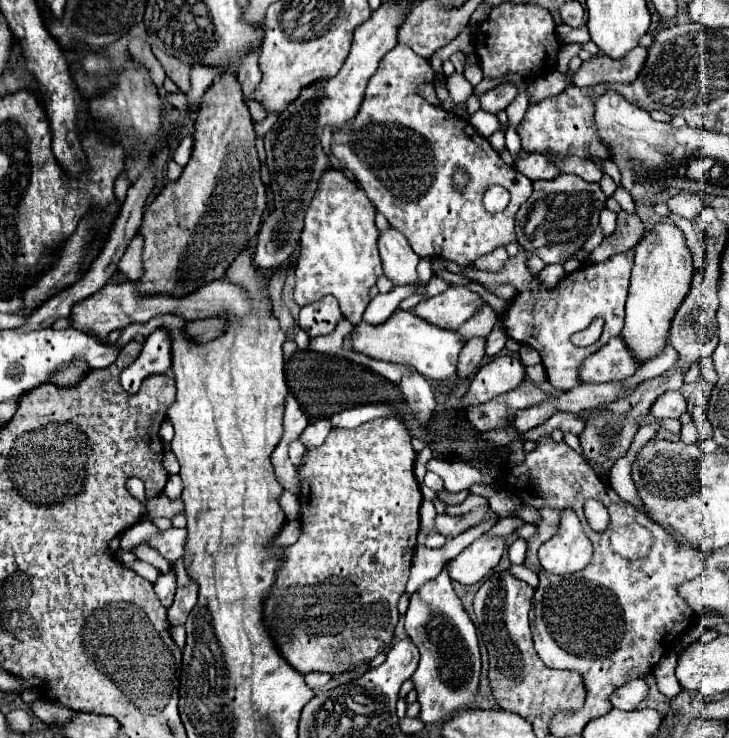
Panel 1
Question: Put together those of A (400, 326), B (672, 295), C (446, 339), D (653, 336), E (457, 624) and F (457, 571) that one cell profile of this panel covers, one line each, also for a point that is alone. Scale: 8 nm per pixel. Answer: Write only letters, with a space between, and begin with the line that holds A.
A C
B D
E
F

